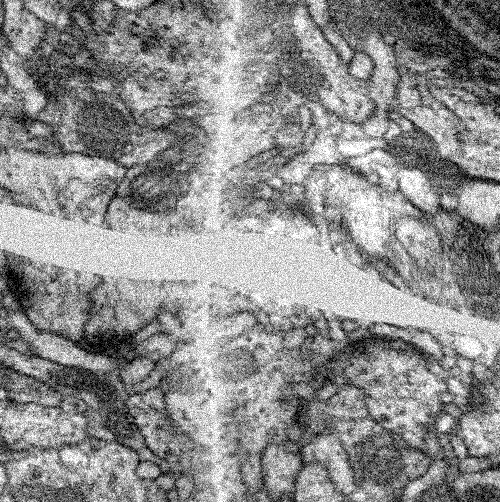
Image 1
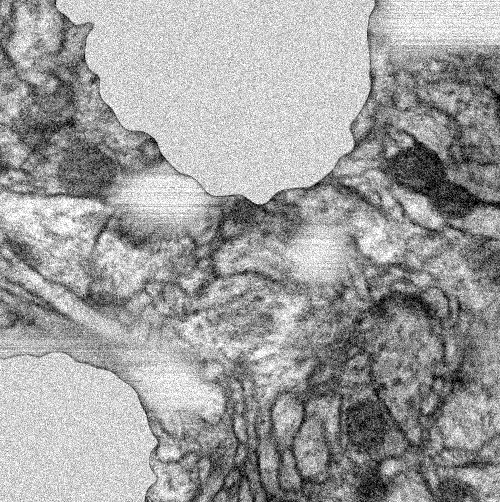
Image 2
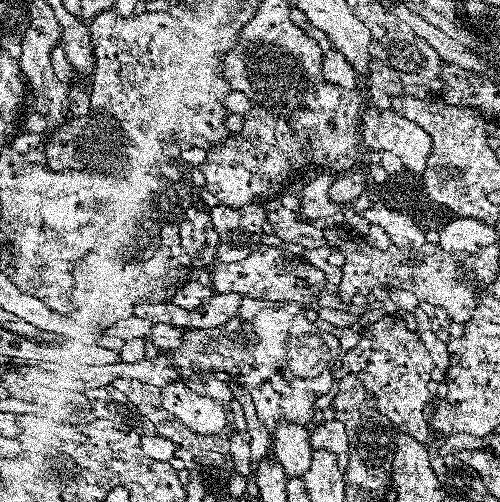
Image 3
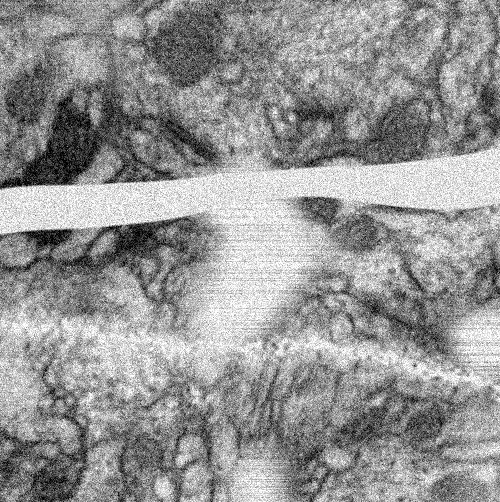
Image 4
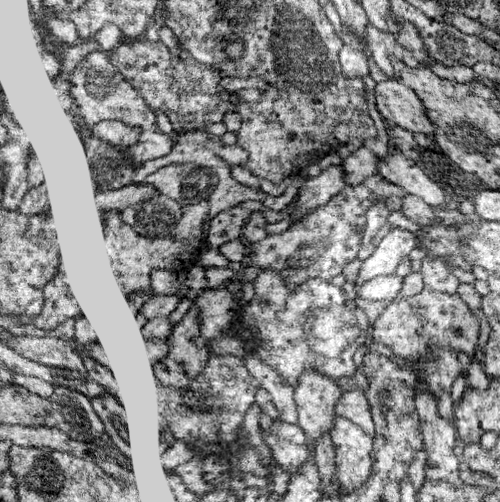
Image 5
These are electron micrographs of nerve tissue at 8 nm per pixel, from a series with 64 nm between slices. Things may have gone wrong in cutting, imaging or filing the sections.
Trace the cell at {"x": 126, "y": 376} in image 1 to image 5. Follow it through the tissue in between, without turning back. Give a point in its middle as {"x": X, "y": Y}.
{"x": 160, "y": 328}

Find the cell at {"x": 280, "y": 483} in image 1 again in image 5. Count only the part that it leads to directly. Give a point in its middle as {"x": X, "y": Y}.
{"x": 315, "y": 394}

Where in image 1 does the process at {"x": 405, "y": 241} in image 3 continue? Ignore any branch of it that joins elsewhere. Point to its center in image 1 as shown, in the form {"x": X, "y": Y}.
{"x": 412, "y": 183}

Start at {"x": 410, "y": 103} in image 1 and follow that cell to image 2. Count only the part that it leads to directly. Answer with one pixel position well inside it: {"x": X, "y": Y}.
{"x": 402, "y": 96}

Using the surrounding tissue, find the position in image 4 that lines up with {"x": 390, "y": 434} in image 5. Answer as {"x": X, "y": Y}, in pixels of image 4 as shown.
{"x": 158, "y": 465}

